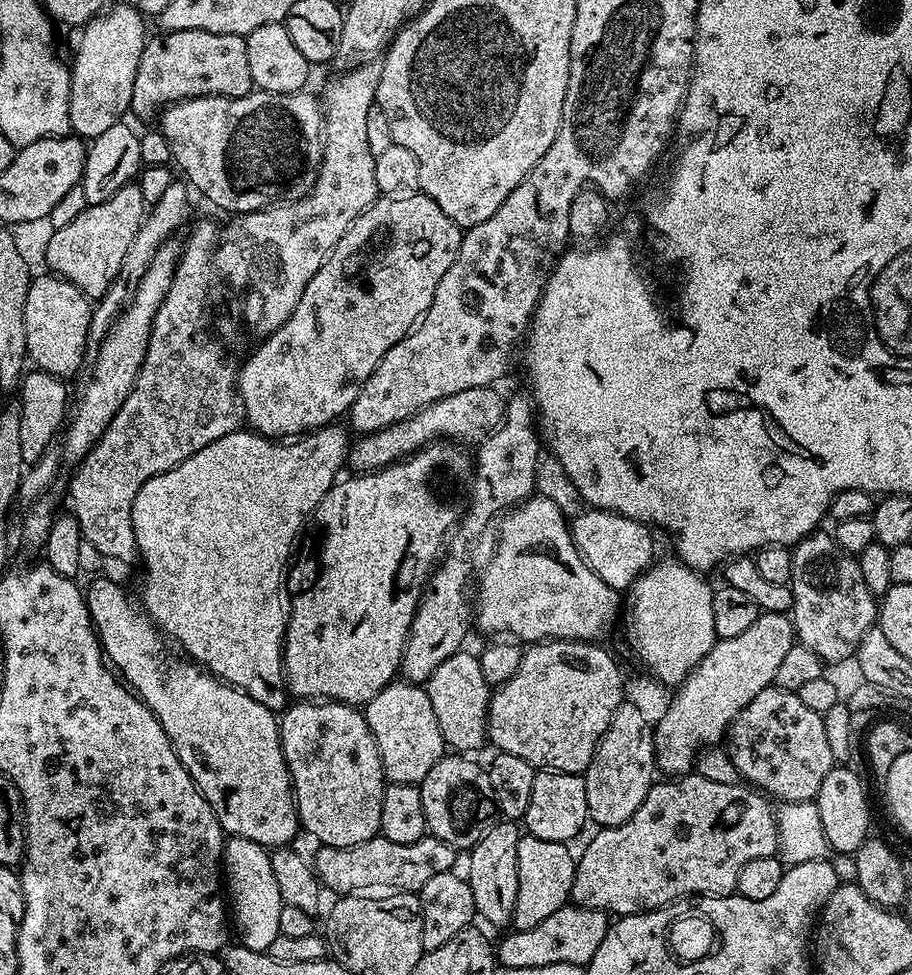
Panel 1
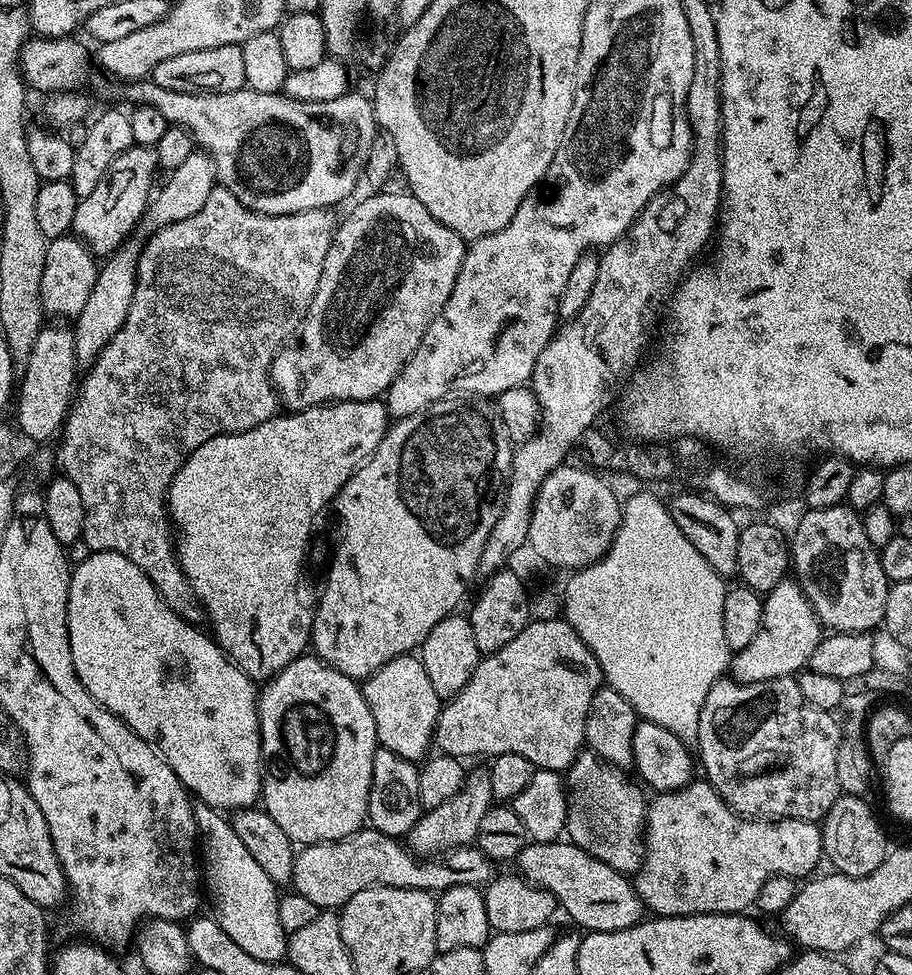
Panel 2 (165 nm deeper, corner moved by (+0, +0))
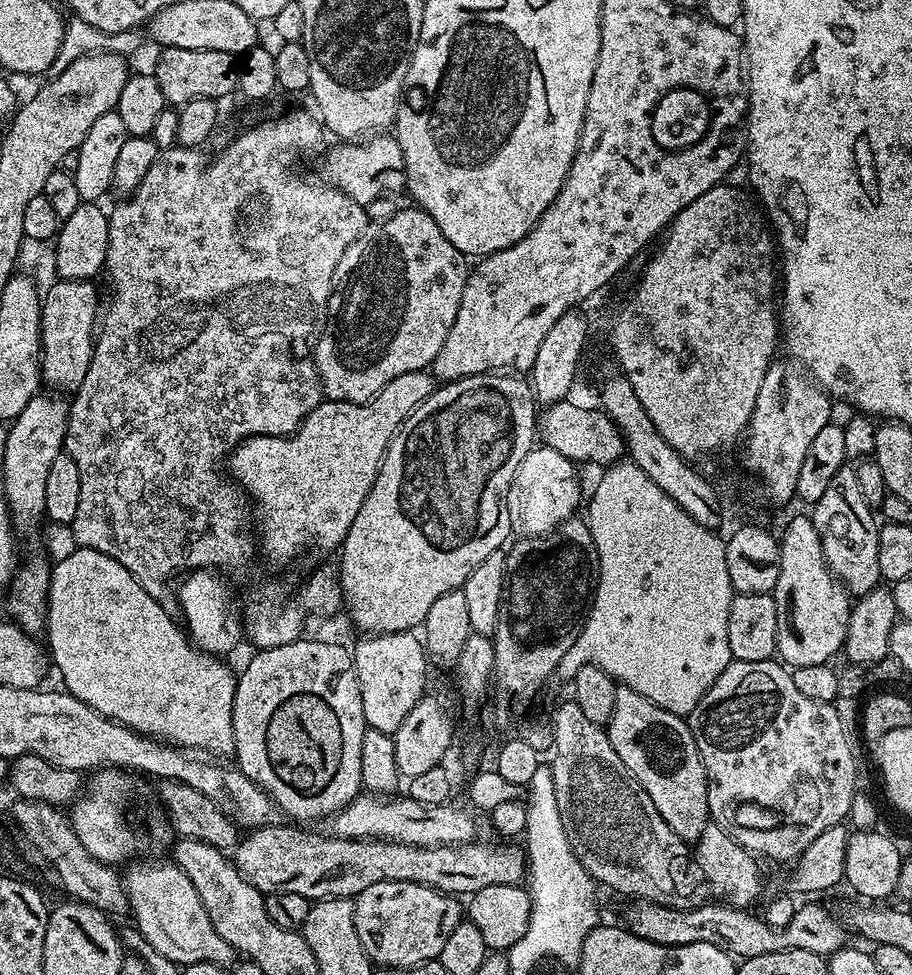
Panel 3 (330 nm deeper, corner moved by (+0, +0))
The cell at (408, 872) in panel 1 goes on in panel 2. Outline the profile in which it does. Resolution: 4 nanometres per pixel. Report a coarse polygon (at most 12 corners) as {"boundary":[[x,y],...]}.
{"boundary":[[487,767],[406,837],[421,858],[475,845],[494,801]]}

